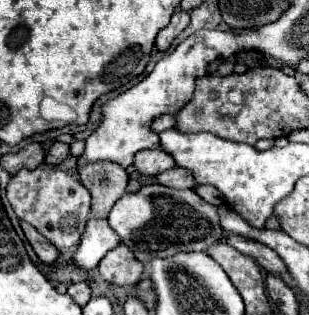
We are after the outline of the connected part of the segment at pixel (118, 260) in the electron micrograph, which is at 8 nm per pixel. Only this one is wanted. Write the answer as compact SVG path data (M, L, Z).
M118 244L114 250L110 250L98 264L98 272L106 282L130 288L132 284L138 284L142 270L142 262L138 262L130 248L126 248L124 244Z

